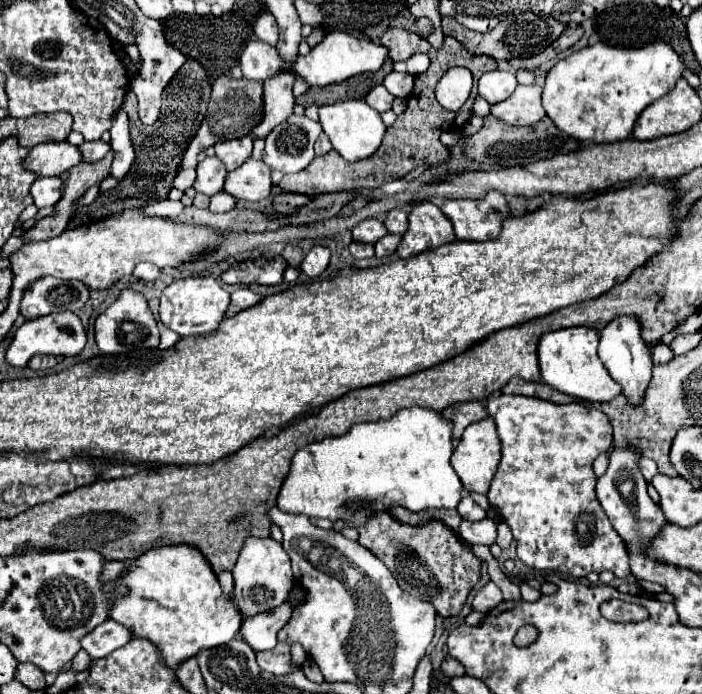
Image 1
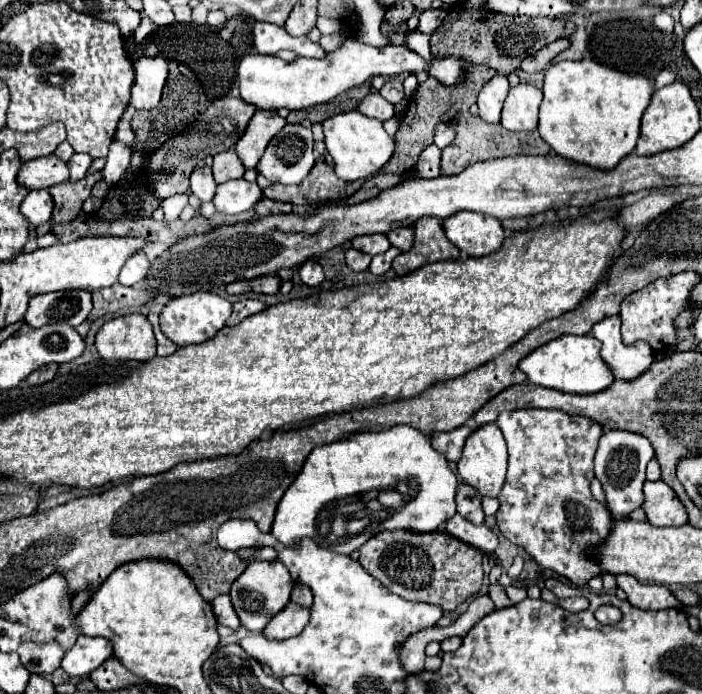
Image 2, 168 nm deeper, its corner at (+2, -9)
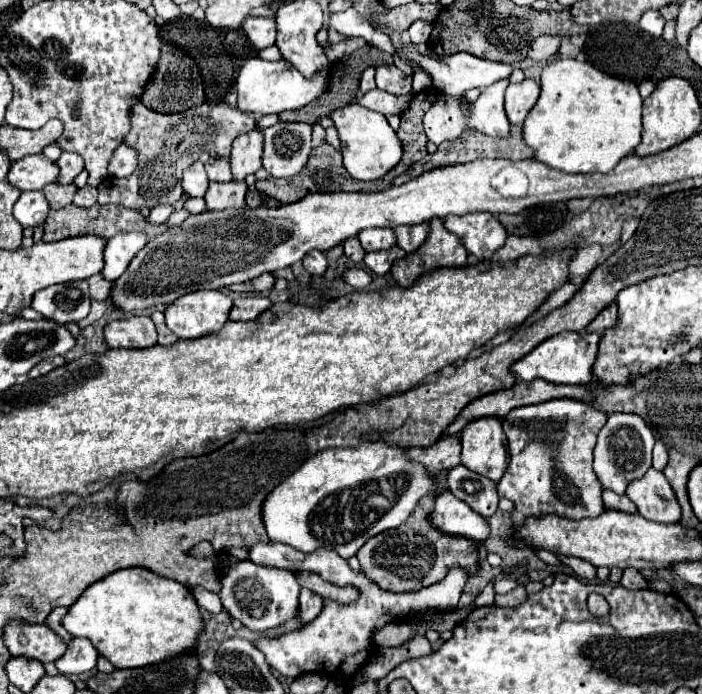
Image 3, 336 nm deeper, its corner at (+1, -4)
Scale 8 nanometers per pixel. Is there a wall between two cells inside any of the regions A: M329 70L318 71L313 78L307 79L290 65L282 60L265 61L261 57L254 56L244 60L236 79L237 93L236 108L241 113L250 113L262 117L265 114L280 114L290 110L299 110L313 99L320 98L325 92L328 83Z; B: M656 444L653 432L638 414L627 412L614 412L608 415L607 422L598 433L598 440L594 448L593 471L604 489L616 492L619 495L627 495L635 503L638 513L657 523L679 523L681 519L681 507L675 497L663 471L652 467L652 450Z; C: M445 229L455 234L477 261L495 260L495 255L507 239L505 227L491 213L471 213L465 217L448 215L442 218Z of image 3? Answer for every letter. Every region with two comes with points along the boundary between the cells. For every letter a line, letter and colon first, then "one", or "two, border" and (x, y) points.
A: one
B: two, border (651, 466), (643, 475), (633, 479), (626, 486), (625, 494)
C: one

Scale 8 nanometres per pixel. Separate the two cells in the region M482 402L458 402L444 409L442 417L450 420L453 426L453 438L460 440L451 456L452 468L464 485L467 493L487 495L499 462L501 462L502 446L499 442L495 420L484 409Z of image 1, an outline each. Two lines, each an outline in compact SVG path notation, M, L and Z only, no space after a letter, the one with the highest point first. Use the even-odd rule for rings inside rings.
M458 402L456 405L444 409L442 417L450 420L453 426L453 438L460 440L468 425L481 422L489 413L484 409L482 402Z
M488 415L481 422L475 422L465 428L460 442L458 442L454 453L452 453L451 464L467 493L487 495L492 479L498 471L501 456L502 446L499 442L495 420Z

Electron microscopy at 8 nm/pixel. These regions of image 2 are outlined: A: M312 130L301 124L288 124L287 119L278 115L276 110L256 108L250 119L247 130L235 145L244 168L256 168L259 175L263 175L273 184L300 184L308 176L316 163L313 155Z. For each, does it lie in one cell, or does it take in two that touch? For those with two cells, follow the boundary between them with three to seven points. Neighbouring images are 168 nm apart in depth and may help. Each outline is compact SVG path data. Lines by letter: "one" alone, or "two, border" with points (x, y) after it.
A: two, border (288, 124), (267, 143), (256, 163), (256, 167)

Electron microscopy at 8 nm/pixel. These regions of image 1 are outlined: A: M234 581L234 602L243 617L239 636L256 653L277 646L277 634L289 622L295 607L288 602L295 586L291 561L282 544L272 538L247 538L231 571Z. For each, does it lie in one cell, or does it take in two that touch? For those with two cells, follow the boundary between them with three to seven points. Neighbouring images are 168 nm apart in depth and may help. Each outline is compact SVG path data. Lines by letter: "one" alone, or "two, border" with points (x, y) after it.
A: two, border (286, 601), (264, 610), (243, 619)

